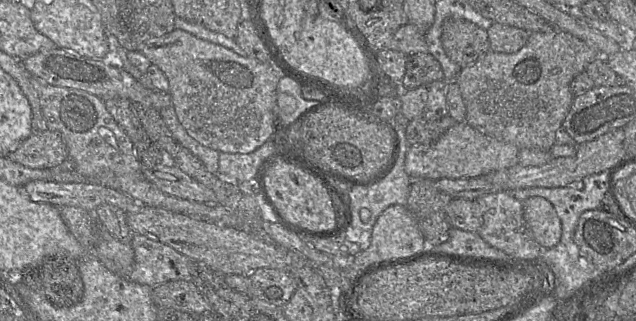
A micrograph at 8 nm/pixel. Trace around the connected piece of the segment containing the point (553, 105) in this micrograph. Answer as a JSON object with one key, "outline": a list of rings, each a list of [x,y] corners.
{"outline":[[[553,27],[552,30],[531,32],[527,43],[516,53],[488,51],[476,62],[462,68],[454,80],[466,106],[465,123],[519,149],[550,150],[555,144],[555,133],[562,126],[574,98],[570,90],[571,80],[598,56],[597,50],[585,41]]]}

